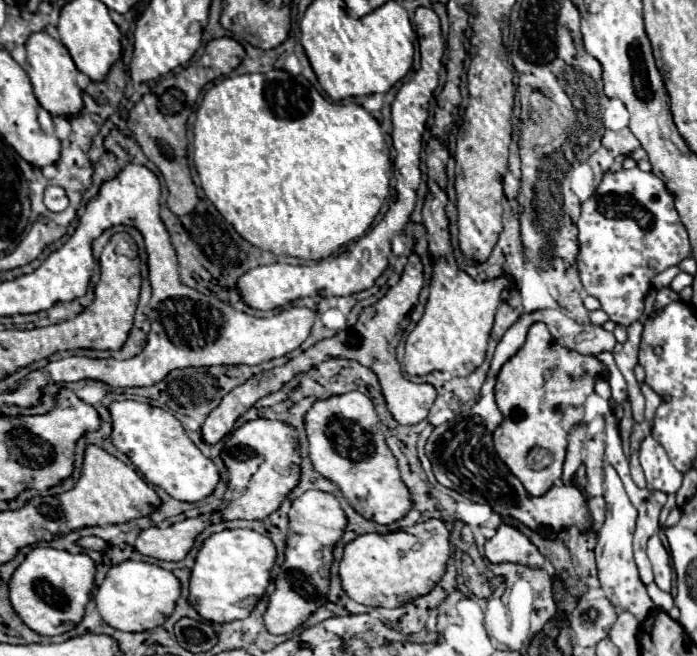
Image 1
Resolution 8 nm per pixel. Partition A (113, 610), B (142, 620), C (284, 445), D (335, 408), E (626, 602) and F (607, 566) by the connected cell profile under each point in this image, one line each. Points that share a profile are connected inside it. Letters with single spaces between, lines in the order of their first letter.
A B
C
D
E F

